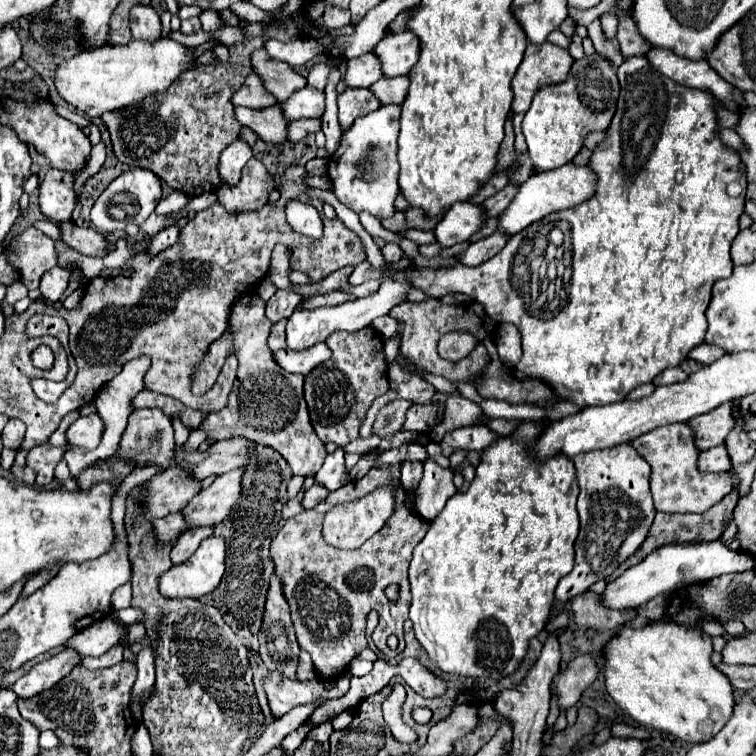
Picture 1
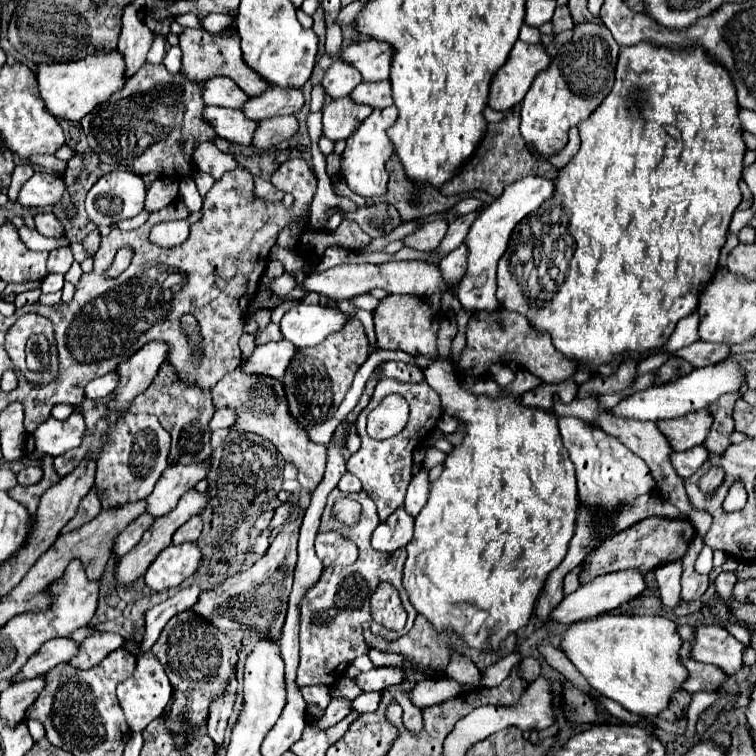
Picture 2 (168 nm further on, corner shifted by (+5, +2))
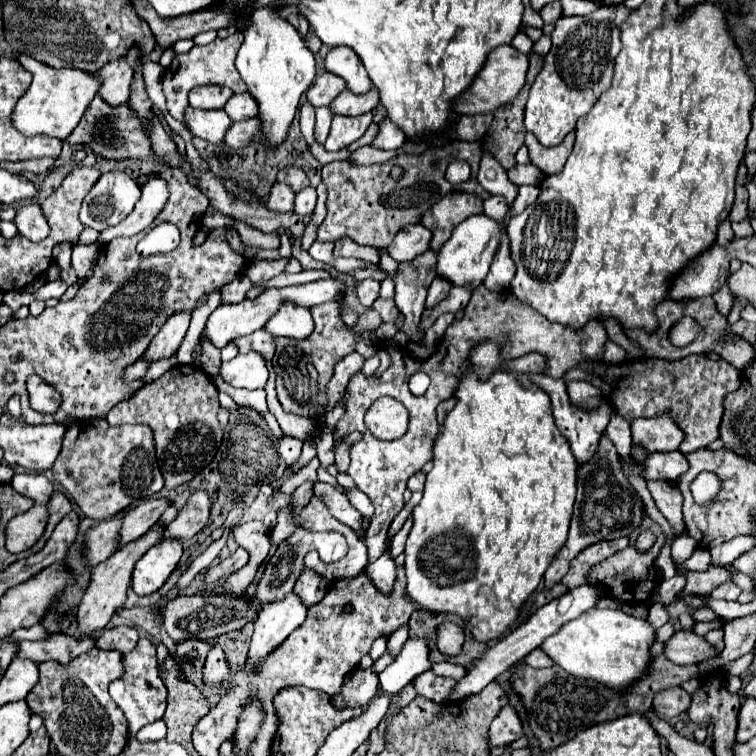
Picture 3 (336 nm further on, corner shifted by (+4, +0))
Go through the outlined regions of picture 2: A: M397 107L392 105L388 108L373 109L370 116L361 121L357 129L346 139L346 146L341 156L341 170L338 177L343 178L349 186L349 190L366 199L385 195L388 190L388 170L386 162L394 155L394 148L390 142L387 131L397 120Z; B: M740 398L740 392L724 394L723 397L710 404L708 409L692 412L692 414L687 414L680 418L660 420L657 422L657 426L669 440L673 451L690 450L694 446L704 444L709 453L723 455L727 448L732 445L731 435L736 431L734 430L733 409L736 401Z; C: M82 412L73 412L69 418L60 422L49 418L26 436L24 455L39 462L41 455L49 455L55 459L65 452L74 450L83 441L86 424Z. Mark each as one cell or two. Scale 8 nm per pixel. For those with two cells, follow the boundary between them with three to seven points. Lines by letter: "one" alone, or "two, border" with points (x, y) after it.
A: one
B: two, border (708, 408), (713, 419), (704, 443)
C: one

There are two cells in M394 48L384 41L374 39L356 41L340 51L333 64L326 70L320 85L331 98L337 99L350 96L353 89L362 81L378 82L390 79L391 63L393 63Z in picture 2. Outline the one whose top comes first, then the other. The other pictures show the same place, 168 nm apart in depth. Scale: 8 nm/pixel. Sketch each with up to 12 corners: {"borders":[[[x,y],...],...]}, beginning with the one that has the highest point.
{"borders":[[[357,40],[340,51],[363,81],[390,79],[394,48]],[[335,57],[320,85],[331,98],[350,96],[363,81],[349,62]]]}

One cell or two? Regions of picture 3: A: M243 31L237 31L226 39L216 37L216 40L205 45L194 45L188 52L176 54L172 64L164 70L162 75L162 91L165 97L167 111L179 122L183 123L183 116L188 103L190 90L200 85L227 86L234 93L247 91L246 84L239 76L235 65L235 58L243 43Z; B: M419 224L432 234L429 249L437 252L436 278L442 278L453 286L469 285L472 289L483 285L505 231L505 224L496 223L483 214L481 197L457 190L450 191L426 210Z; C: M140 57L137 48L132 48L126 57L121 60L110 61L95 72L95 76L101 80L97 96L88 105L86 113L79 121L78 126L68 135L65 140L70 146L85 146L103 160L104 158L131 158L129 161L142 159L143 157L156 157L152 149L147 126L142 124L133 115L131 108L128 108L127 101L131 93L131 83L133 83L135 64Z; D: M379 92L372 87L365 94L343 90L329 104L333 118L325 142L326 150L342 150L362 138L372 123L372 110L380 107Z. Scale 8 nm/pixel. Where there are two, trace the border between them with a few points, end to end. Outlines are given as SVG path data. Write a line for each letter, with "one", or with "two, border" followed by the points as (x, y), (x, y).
A: one
B: two, border (482, 214), (469, 215), (461, 221), (436, 251)
C: two, border (97, 95), (109, 105), (126, 104)
D: two, border (371, 111), (352, 116), (333, 115)

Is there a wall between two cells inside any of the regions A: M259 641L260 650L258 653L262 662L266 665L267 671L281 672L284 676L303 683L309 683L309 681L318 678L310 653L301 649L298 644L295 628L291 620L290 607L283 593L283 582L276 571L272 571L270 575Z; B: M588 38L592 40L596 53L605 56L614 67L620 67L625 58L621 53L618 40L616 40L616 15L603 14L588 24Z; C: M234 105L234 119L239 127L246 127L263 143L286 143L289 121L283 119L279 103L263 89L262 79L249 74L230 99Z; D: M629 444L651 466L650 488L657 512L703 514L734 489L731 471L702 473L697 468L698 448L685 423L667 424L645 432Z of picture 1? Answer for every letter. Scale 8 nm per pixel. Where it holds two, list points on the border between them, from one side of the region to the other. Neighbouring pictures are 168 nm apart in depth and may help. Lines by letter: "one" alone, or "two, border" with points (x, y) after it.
A: two, border (300, 648), (295, 662), (295, 678)
B: two, border (598, 18), (602, 31), (608, 37), (614, 38)
C: two, border (277, 103), (259, 109), (242, 105), (234, 107)
D: one

